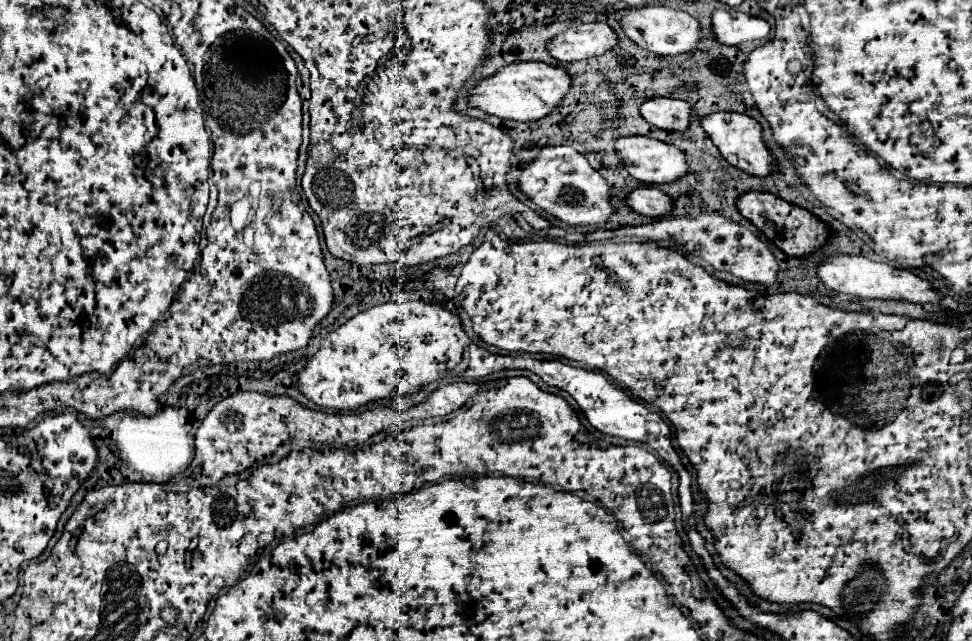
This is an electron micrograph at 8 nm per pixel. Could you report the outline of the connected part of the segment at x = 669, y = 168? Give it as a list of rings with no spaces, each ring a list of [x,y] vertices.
[[[620,137],[616,139],[614,149],[618,153],[618,161],[626,167],[626,171],[646,185],[672,183],[680,179],[680,175],[684,175],[688,169],[684,153],[680,149],[652,137]]]

